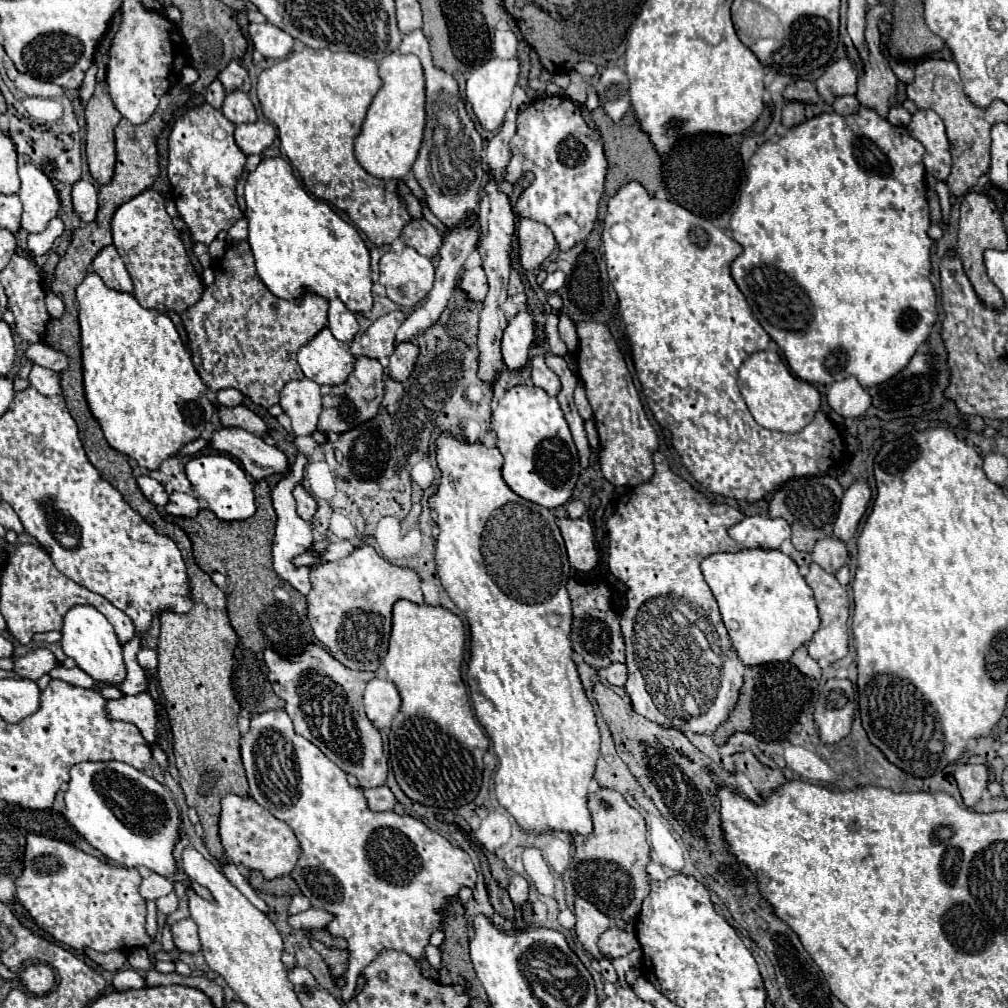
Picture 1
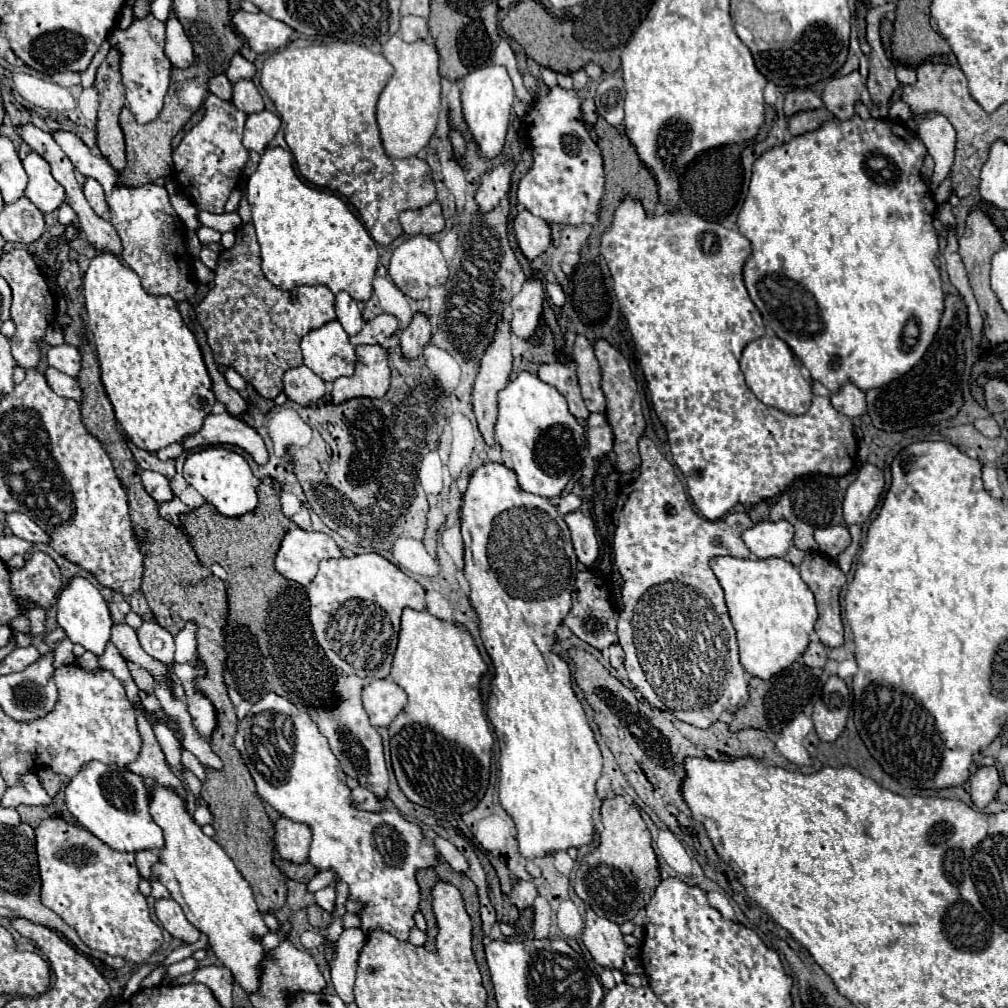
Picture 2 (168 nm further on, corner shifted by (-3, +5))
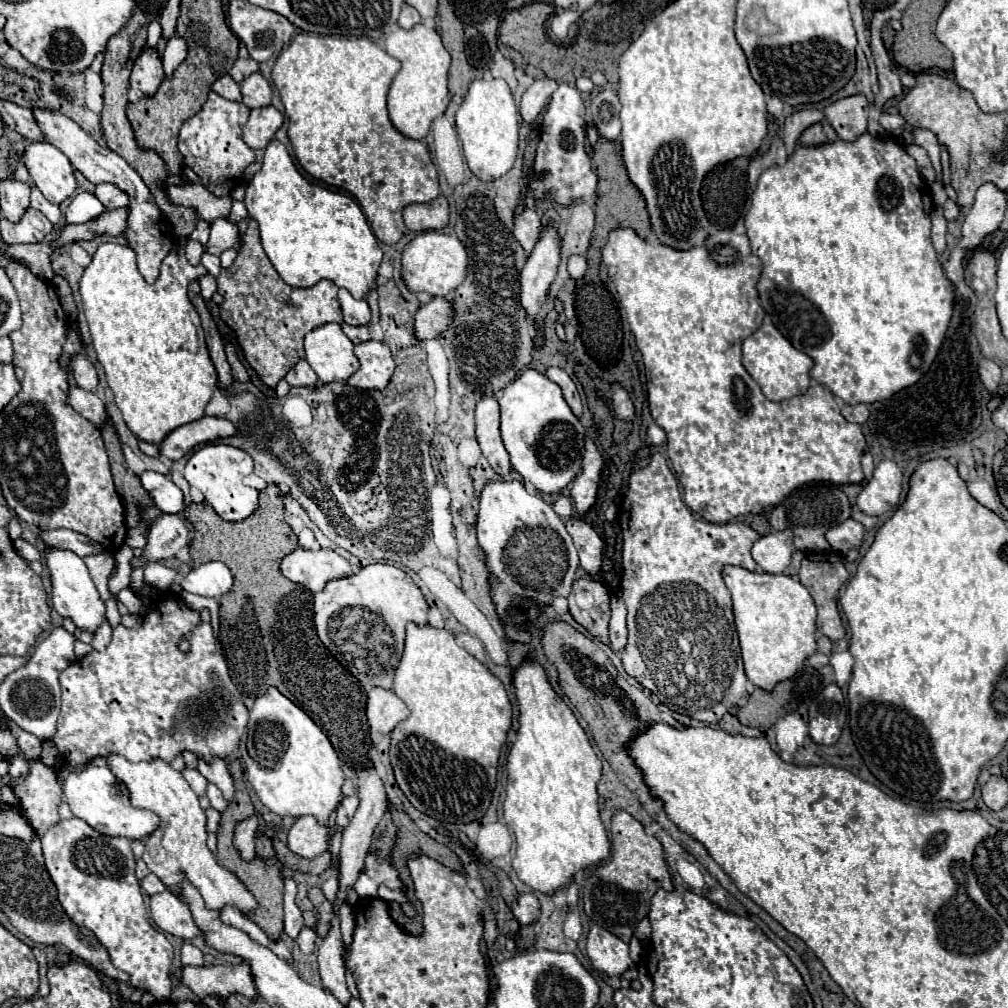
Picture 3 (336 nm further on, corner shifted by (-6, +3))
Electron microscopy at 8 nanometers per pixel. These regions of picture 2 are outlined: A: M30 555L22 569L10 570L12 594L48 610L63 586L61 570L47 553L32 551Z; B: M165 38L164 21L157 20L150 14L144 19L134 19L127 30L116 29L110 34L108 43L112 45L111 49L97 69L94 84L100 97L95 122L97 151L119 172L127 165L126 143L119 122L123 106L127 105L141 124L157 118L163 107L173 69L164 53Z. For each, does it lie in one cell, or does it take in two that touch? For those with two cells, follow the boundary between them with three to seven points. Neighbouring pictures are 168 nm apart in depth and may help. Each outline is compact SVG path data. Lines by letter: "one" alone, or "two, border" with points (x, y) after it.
A: one
B: two, border (112, 46), (120, 53), (120, 75), (127, 104)

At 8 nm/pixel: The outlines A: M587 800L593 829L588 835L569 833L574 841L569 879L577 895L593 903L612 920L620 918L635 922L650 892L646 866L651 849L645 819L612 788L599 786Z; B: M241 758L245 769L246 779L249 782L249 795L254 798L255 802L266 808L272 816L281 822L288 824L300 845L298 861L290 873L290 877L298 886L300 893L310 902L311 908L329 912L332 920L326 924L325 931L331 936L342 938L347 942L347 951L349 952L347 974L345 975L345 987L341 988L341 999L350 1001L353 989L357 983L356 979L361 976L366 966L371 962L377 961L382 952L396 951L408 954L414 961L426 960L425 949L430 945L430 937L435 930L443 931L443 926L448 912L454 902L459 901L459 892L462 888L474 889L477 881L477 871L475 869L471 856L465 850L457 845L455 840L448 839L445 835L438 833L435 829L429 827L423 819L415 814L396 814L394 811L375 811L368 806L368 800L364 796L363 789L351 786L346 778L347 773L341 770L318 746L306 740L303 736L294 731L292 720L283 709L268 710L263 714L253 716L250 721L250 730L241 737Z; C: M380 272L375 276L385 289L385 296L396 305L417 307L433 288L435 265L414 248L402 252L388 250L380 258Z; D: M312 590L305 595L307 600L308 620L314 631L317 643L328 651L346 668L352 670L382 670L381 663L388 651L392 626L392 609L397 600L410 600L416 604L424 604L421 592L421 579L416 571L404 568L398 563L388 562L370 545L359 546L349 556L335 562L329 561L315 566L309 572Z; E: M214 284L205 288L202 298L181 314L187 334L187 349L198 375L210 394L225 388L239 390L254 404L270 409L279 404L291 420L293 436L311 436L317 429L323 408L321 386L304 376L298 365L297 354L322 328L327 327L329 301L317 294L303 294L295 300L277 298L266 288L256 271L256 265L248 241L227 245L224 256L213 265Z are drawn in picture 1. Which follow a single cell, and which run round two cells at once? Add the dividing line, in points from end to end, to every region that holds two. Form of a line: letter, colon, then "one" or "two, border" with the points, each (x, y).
A: one
B: one
C: one
D: one
E: two, border (304, 378), (290, 380), (279, 393), (279, 403)

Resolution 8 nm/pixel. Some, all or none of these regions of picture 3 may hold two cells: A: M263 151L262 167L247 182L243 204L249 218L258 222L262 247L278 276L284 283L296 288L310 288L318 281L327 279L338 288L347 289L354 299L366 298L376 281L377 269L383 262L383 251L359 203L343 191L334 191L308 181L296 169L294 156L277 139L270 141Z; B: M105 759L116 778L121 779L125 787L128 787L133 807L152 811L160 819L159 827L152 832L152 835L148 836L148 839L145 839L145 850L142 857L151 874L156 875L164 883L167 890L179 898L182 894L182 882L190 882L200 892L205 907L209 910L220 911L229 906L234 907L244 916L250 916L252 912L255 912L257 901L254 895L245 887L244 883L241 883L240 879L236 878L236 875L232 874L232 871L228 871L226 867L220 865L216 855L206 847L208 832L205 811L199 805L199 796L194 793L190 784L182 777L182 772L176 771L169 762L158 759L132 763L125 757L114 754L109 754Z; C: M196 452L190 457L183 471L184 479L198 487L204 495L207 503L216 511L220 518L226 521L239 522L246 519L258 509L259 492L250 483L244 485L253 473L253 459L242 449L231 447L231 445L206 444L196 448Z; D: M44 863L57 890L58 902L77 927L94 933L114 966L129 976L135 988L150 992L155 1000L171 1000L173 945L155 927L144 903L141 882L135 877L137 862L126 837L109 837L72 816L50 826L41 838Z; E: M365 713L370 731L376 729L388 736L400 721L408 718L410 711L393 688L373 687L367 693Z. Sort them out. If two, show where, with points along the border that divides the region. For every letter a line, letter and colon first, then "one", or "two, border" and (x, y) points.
A: one
B: one
C: one
D: one
E: one

